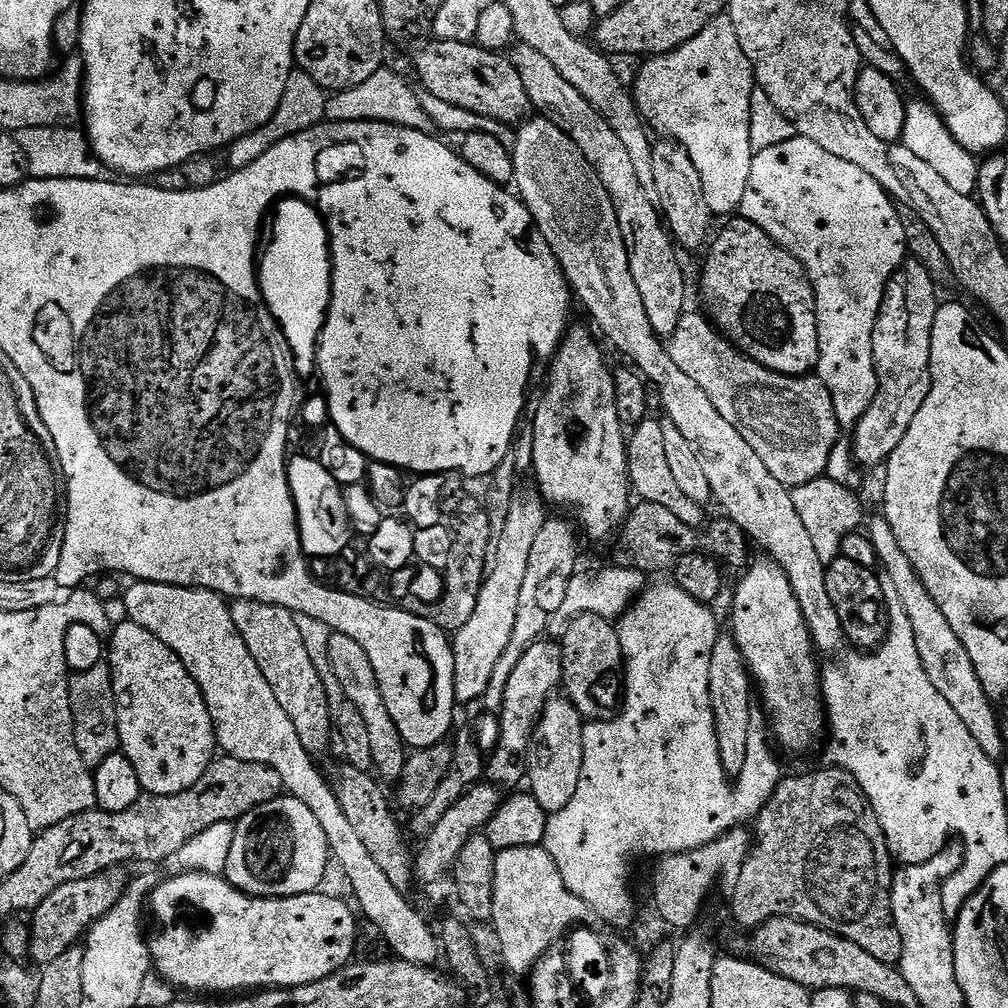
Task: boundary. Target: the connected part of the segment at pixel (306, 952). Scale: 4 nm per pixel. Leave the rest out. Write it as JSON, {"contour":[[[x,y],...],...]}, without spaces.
{"contour":[[[181,871],[180,876],[172,876],[169,880],[161,879],[150,897],[150,916],[152,912],[152,932],[147,937],[148,955],[152,958],[154,972],[176,990],[185,988],[188,994],[212,994],[208,992],[226,992],[222,994],[238,994],[243,990],[263,990],[269,988],[293,988],[310,982],[318,982],[318,978],[326,978],[326,974],[334,974],[334,970],[344,967],[353,959],[352,951],[356,948],[356,916],[351,907],[347,908],[336,896],[327,896],[324,890],[298,894],[297,896],[248,896],[229,884],[223,876],[211,876],[205,872]]]}

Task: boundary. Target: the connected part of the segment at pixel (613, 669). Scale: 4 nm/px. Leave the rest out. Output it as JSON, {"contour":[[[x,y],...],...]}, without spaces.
{"contour":[[[598,614],[575,616],[558,643],[562,650],[564,671],[562,688],[568,691],[565,692],[566,698],[585,721],[612,719],[620,710],[622,693],[626,688],[624,651],[617,625]]]}

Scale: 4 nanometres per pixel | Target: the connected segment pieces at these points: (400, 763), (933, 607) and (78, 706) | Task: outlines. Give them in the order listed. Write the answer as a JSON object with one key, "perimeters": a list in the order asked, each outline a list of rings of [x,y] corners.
{"perimeters":[[[[332,632],[329,638],[329,660],[339,685],[344,691],[344,699],[353,704],[366,721],[366,735],[370,737],[370,754],[372,768],[380,771],[386,779],[399,781],[404,770],[406,745],[400,737],[398,726],[394,726],[394,718],[390,718],[390,710],[386,710],[386,698],[382,698],[382,690],[378,686],[378,678],[374,674],[374,666],[370,666],[370,658],[366,658],[366,650],[354,642],[354,638],[346,638],[346,634]]],[[[927,594],[920,596],[902,595],[902,607],[910,617],[910,626],[914,629],[914,642],[918,642],[918,654],[922,658],[922,666],[926,670],[926,678],[934,682],[938,694],[954,706],[958,718],[962,718],[966,730],[970,730],[970,738],[986,750],[991,760],[999,761],[1004,752],[1004,736],[1000,733],[1000,720],[996,717],[994,701],[982,690],[982,682],[974,670],[974,662],[970,662],[970,654],[966,654],[966,646],[954,634],[954,626],[946,622],[946,614],[938,610],[938,602]]],[[[101,662],[90,666],[90,670],[75,673],[68,681],[68,693],[78,754],[82,754],[82,762],[86,762],[89,768],[95,770],[99,764],[106,762],[106,758],[110,758],[110,754],[121,751],[112,667],[107,662]]]]}

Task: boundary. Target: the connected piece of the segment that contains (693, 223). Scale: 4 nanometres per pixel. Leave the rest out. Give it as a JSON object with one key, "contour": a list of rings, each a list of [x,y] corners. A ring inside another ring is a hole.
{"contour":[[[667,138],[653,143],[651,158],[653,159],[655,182],[652,190],[669,230],[669,235],[682,250],[683,248],[696,250],[700,247],[703,249],[709,241],[712,232],[710,226],[714,223],[714,217],[706,203],[701,175],[695,169],[694,162],[691,161],[684,147]]]}

